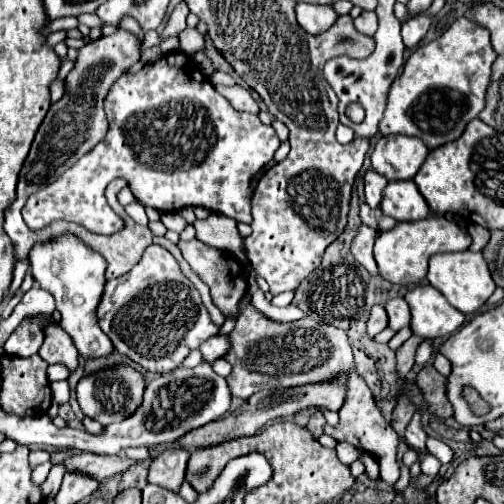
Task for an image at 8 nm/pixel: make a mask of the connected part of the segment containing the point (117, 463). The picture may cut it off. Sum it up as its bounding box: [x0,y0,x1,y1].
[62,453,134,481]

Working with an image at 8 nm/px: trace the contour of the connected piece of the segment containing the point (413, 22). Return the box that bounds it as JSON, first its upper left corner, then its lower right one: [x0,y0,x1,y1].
[402,17,432,49]

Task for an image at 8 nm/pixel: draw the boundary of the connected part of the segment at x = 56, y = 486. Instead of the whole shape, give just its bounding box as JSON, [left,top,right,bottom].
[40,463,66,499]

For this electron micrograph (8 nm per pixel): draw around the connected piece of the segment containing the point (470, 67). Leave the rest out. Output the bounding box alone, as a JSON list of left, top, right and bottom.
[380,17,498,149]

